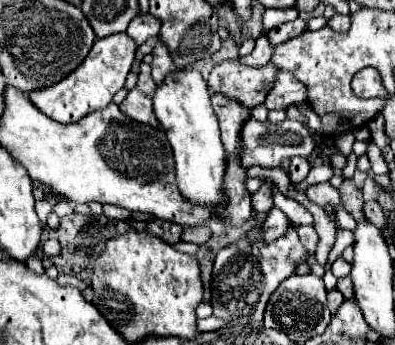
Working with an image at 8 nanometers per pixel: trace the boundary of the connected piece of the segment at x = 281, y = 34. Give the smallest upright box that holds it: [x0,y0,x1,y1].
[267,18,307,46]

